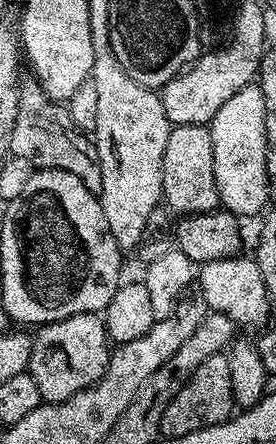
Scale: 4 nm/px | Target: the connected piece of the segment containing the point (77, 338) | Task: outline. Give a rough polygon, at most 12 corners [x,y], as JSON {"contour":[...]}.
{"contour":[[79,313],[36,328],[27,374],[44,402],[97,384],[111,340]]}

